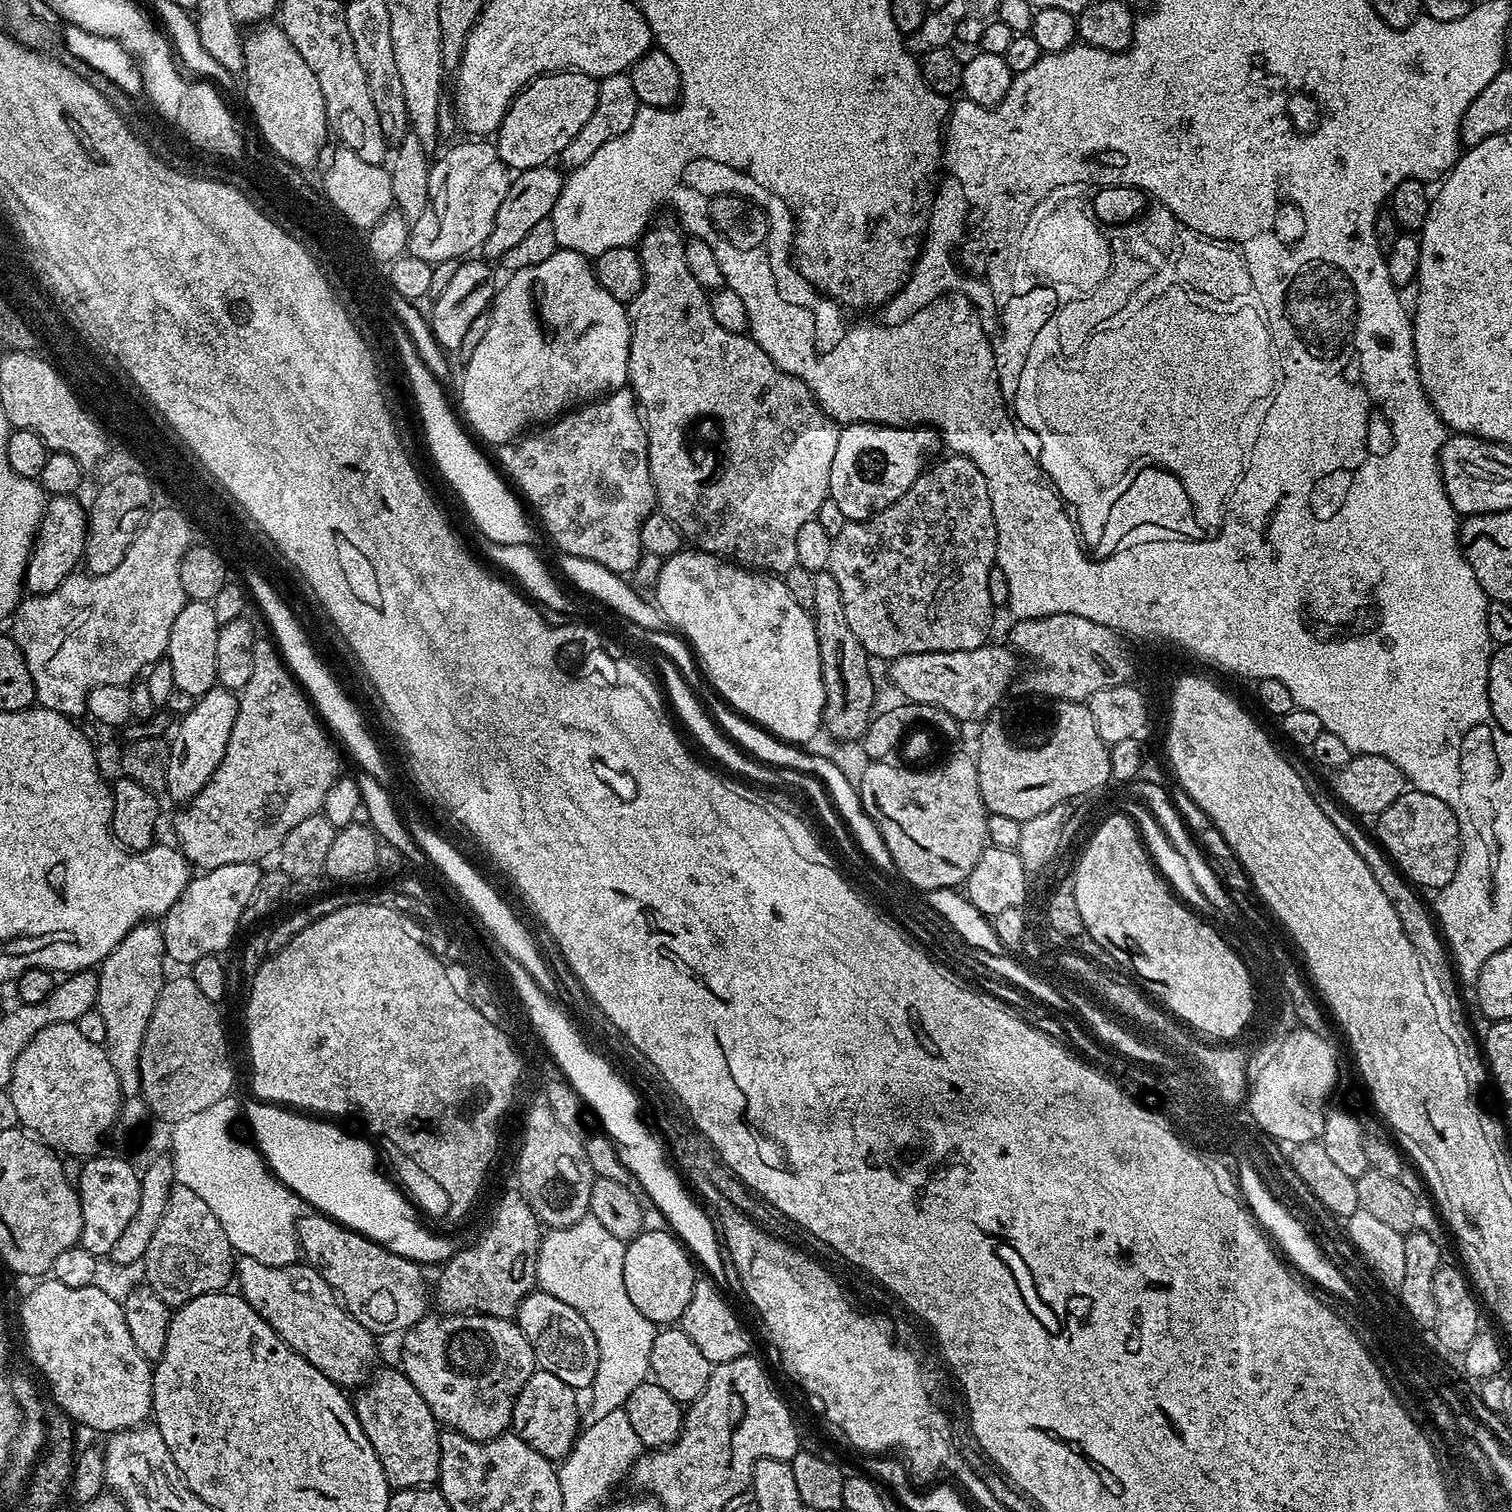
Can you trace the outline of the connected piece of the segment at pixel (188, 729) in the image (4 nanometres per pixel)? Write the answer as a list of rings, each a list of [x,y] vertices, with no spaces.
[[[217,686],[198,697],[193,708],[179,717],[178,727],[170,740],[166,796],[187,802],[198,795],[206,782],[210,782],[214,770],[218,770],[218,762],[222,762],[222,754],[226,754],[226,742],[230,742],[230,730],[234,730],[239,705],[237,693]]]

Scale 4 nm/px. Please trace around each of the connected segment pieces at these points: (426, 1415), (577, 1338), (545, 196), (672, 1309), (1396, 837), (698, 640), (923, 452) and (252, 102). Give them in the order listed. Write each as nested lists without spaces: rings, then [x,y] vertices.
[[[399,1367],[376,1370],[355,1395],[356,1417],[366,1438],[370,1438],[370,1446],[374,1446],[374,1454],[378,1454],[378,1462],[382,1462],[389,1485],[393,1489],[435,1485],[440,1478],[442,1428],[410,1378]]]
[[[533,1290],[518,1306],[514,1322],[522,1334],[526,1334],[539,1371],[554,1374],[554,1378],[562,1378],[562,1382],[571,1388],[591,1389],[600,1361],[598,1342],[594,1342],[594,1330],[590,1330],[586,1318],[582,1318],[574,1306],[566,1306],[562,1298],[554,1298],[554,1294],[549,1292]]]
[[[551,163],[534,166],[530,170],[519,173],[511,181],[509,192],[506,198],[502,199],[502,204],[495,215],[493,229],[490,230],[482,247],[483,255],[489,261],[499,261],[506,254],[506,250],[510,250],[522,238],[526,238],[526,234],[530,234],[530,230],[534,230],[538,222],[551,217],[566,179],[565,173],[559,167],[556,167],[557,169],[552,167],[556,166]]]
[[[641,1230],[627,1241],[622,1262],[622,1282],[626,1282],[630,1302],[658,1326],[675,1325],[683,1317],[698,1279],[698,1268],[688,1249],[671,1231],[665,1231]]]
[[[1406,790],[1387,810],[1375,817],[1374,824],[1374,836],[1380,847],[1413,885],[1439,890],[1454,878],[1460,861],[1460,823],[1454,810],[1450,810],[1442,798]]]
[[[681,550],[663,561],[661,572],[657,576],[654,596],[656,596],[654,597],[654,603],[659,608],[665,621],[669,625],[673,624],[671,627],[687,641],[695,653],[703,679],[712,683],[712,688],[716,691],[715,695],[723,700],[729,708],[739,712],[741,716],[751,720],[752,723],[759,724],[765,732],[770,732],[773,736],[793,746],[804,746],[815,732],[822,728],[826,697],[824,694],[824,683],[822,682],[822,666],[820,665],[818,638],[814,630],[814,622],[810,613],[802,610],[802,606],[798,606],[798,602],[794,602],[794,597],[790,595],[790,590],[786,590],[784,581],[779,575],[761,574],[756,570],[742,568],[739,564],[722,560],[709,552]]]
[[[845,424],[838,434],[838,447],[830,465],[828,495],[838,502],[845,521],[868,520],[875,512],[902,498],[941,448],[940,434],[932,426]]]
[[[268,22],[263,26],[251,29],[252,33],[244,36],[244,92],[248,95],[248,108],[256,119],[256,128],[260,131],[259,139],[267,149],[280,156],[299,170],[307,170],[316,160],[316,148],[320,148],[330,137],[330,125],[326,114],[326,98],[322,98],[322,86],[314,78],[314,70],[306,66],[302,54],[294,50],[290,38],[275,23]]]

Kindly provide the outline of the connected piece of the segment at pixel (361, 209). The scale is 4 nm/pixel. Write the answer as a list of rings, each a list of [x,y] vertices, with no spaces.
[[[343,146],[337,149],[324,172],[322,192],[328,203],[335,207],[352,227],[357,230],[372,228],[394,208],[390,186],[391,171],[384,164],[362,162],[362,158],[354,154],[354,150]]]

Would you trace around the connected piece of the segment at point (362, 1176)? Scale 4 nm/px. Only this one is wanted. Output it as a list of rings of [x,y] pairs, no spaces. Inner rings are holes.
[[[255,1098],[249,1100],[249,1104],[243,1105],[242,1112],[245,1117],[248,1115],[248,1124],[252,1127],[253,1134],[256,1135],[255,1147],[263,1156],[264,1163],[275,1172],[276,1177],[289,1190],[295,1192],[305,1205],[312,1204],[308,1206],[315,1211],[332,1217],[339,1224],[345,1224],[356,1232],[361,1232],[363,1236],[372,1239],[375,1244],[389,1248],[394,1254],[405,1256],[407,1260],[414,1260],[421,1266],[443,1265],[458,1251],[458,1244],[455,1244],[450,1237],[439,1236],[438,1233],[431,1232],[423,1224],[425,1221],[418,1215],[413,1201],[391,1179],[388,1181],[376,1169],[377,1149],[371,1143],[368,1145],[362,1137],[351,1136],[350,1133],[343,1132],[336,1125],[339,1123],[329,1122],[324,1118],[309,1118],[287,1107],[261,1102]]]

